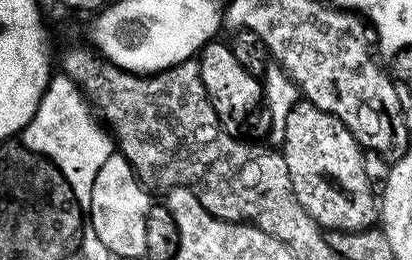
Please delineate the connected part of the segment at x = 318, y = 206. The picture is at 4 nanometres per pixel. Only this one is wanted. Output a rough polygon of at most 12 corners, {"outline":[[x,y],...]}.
{"outline":[[307,101],[286,117],[282,154],[321,228],[378,219],[365,148]]}

